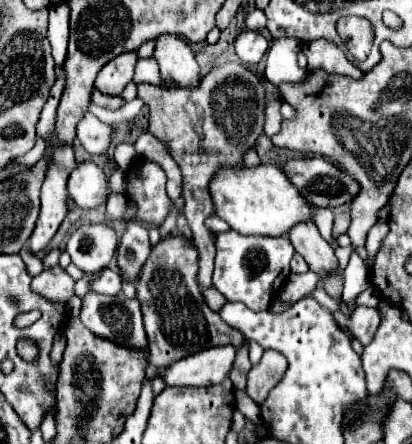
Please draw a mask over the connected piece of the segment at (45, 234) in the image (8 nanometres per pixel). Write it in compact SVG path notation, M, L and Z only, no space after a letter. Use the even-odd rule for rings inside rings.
M63 145L55 149L53 163L49 165L47 179L41 187L41 215L37 219L35 231L29 239L29 247L33 253L41 253L47 249L51 239L55 237L61 221L67 215L67 177L75 167L73 147Z

